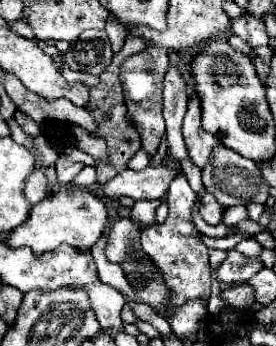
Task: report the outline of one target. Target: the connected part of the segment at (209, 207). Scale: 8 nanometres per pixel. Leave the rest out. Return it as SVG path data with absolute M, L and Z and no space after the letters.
M206 194L206 196L202 198L200 214L202 214L202 218L204 218L206 224L210 224L210 226L218 226L218 224L222 224L224 210L226 210L226 208L224 208L222 204L218 204L216 198L214 198L212 194Z

